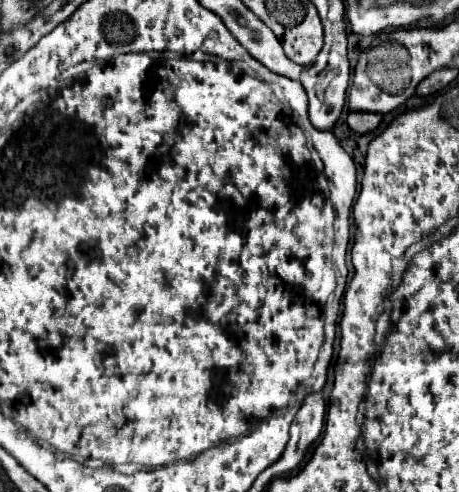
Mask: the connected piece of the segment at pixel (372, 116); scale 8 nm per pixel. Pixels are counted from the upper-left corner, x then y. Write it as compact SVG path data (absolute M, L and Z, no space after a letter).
M349 112L349 116L347 116L349 128L357 134L375 130L379 126L379 122L381 122L381 116L375 112Z

